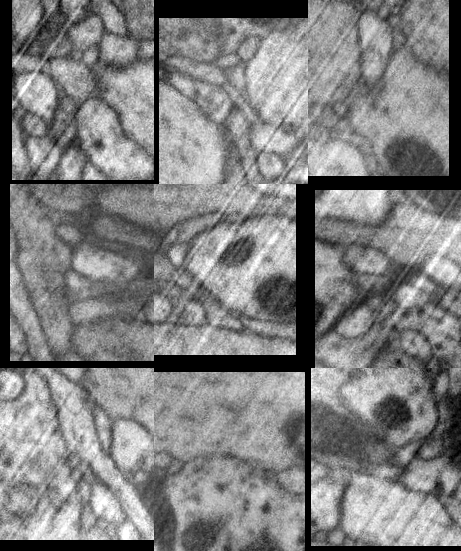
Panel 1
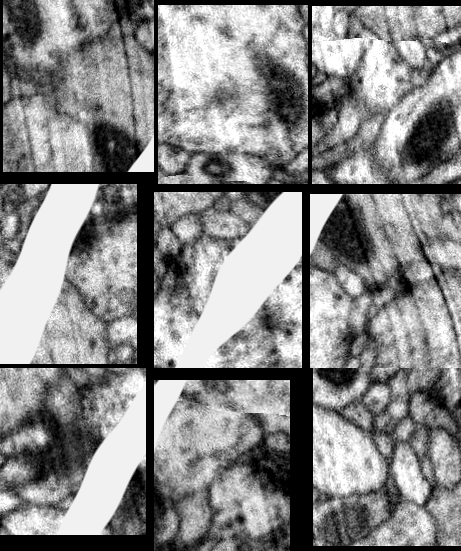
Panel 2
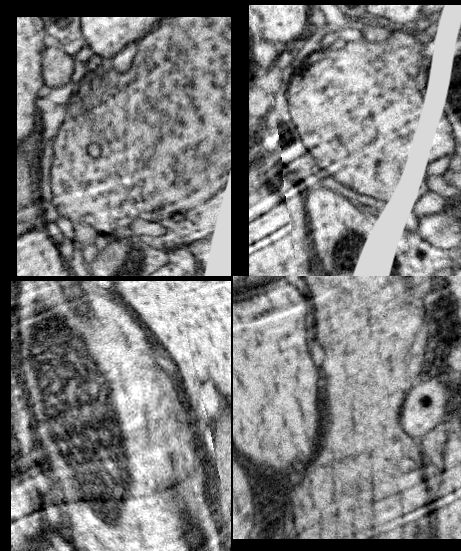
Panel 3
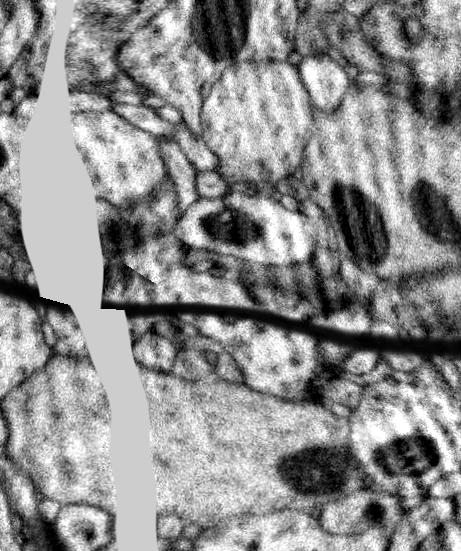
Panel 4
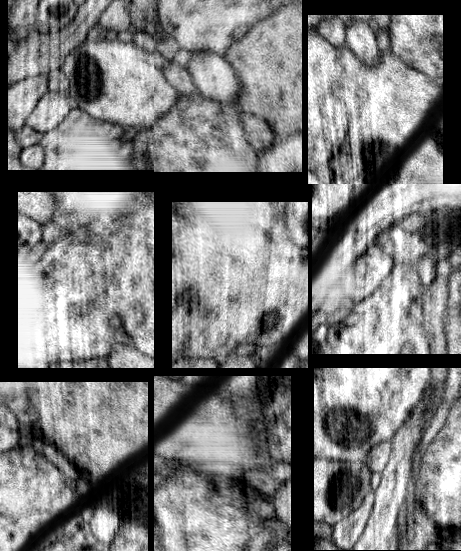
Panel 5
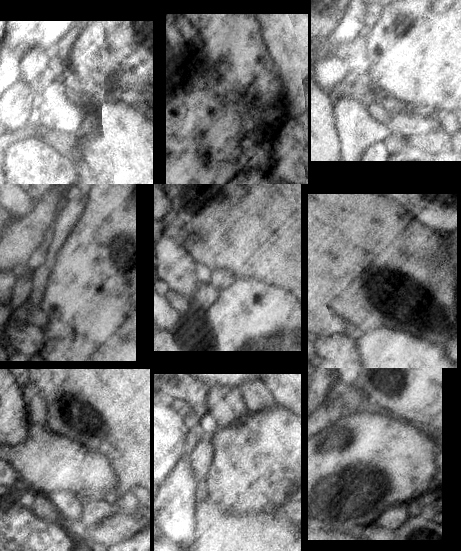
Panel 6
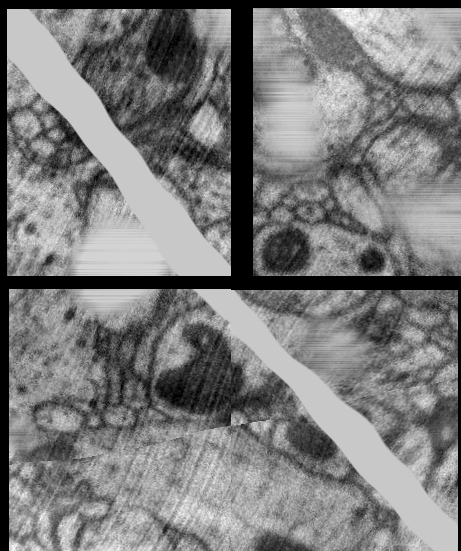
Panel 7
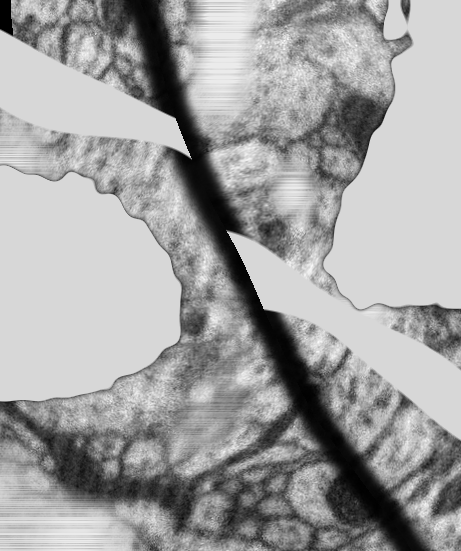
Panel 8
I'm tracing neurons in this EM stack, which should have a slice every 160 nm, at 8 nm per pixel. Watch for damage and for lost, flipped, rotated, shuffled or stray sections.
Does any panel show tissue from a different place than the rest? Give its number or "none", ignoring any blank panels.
3

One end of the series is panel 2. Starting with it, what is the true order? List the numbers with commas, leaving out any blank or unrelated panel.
2, 8, 5, 4, 1, 6, 7

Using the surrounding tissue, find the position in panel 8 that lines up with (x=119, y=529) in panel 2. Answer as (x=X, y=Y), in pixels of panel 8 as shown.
(x=169, y=479)

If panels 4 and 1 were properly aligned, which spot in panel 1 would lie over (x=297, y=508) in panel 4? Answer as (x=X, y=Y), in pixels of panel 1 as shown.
(x=269, y=459)

